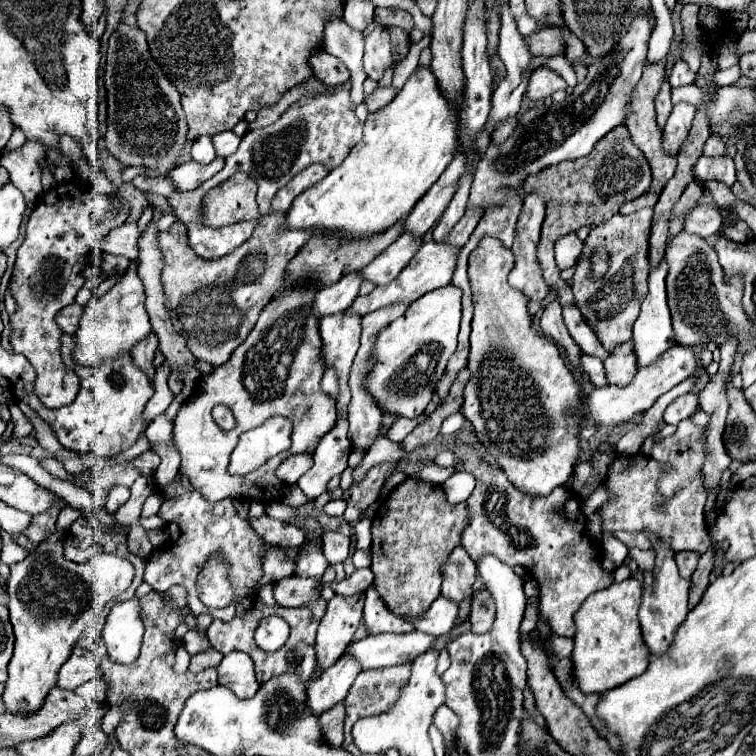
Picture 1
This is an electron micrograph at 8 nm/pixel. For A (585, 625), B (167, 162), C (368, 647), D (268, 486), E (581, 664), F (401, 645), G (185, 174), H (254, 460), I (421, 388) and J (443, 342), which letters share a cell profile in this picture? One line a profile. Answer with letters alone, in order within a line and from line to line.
A E
B
C F
D
G
H
I J

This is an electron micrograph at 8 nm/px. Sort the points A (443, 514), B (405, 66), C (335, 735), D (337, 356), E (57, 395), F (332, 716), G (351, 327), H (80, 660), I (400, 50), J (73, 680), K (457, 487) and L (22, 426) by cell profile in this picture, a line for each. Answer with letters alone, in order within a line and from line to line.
A
B
C F
D G
E
H J
I
K
L

